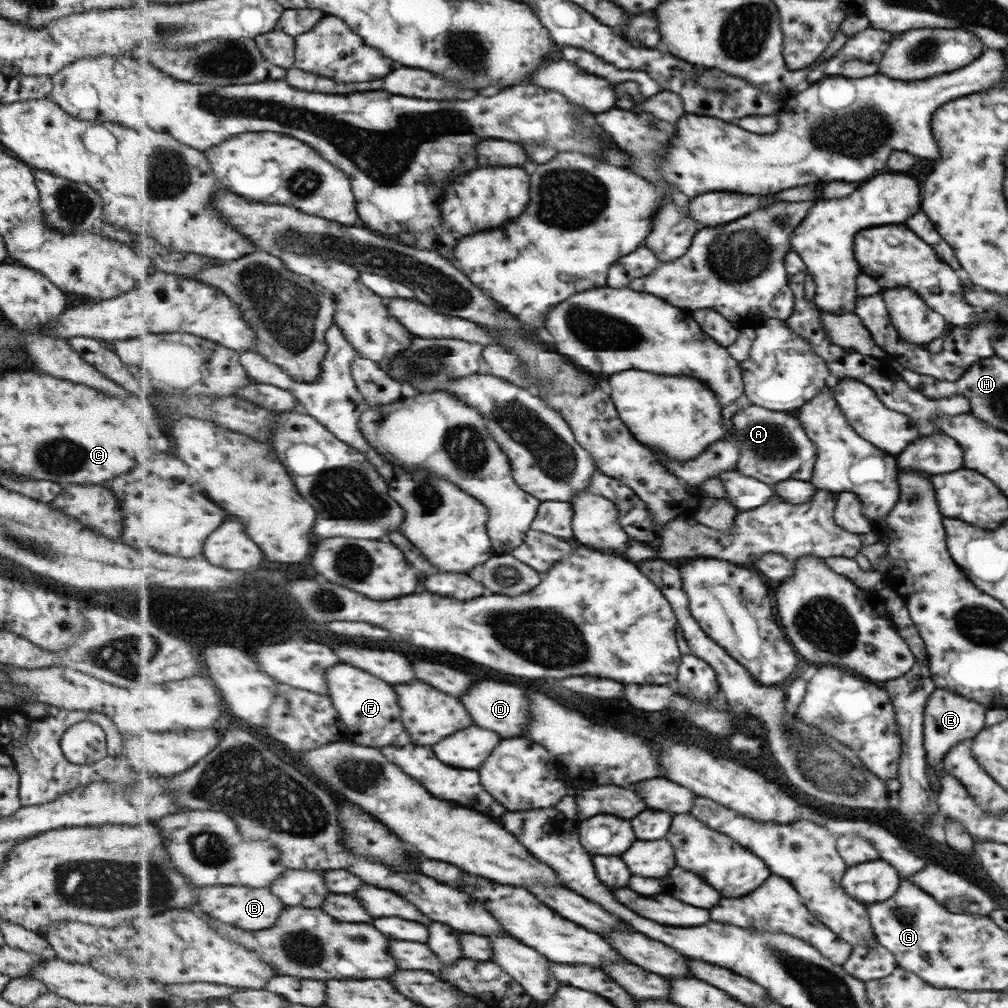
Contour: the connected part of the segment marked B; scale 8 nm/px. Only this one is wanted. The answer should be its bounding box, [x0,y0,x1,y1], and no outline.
[198,885,289,931]

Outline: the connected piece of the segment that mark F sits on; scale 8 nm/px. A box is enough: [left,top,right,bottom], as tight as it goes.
[326,663,414,749]

